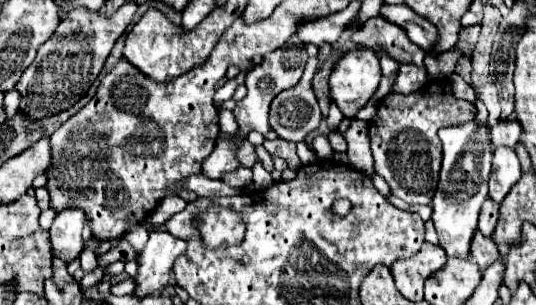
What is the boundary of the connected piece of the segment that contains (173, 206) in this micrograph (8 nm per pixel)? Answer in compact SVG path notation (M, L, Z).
M173 195L173 197L165 197L163 203L159 205L159 211L155 211L155 213L151 215L151 221L153 221L155 227L157 227L157 225L163 225L173 213L183 211L185 207L187 207L187 201L185 201L185 199L177 197L177 195Z

